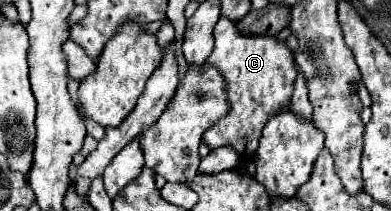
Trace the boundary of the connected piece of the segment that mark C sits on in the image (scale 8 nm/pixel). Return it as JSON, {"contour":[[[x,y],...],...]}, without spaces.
{"contour":[[[219,20],[215,26],[215,48],[205,64],[221,72],[231,108],[221,120],[205,130],[203,142],[211,150],[231,146],[243,160],[249,160],[259,146],[265,122],[291,106],[297,76],[293,52],[285,42],[279,42],[273,36],[237,36],[229,20]]]}

